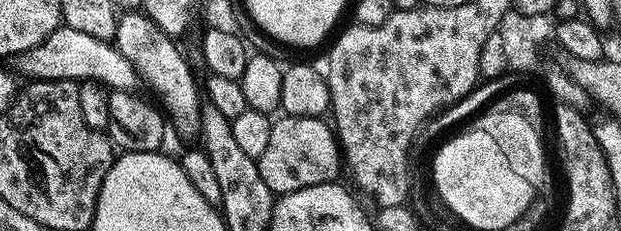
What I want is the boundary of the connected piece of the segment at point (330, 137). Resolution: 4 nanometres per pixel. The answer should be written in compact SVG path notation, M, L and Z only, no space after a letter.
M285 115L274 122L267 149L257 159L257 168L267 189L280 197L300 187L334 182L343 171L343 152L334 128L324 118Z

